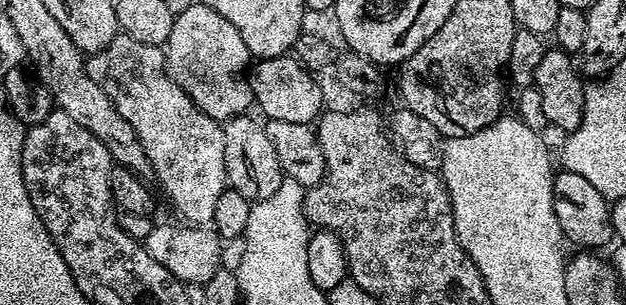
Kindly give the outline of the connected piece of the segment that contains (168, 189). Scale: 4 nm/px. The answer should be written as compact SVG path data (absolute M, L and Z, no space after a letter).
M119 33L112 44L108 44L108 48L86 58L86 71L88 76L92 76L92 80L102 85L108 100L116 104L120 116L124 116L124 120L132 124L150 161L153 177L158 177L163 192L186 217L183 219L187 223L203 227L213 223L216 200L220 200L220 192L228 189L224 168L224 132L217 120L205 114L184 92L184 88L176 84L176 80L166 69L163 47L140 44L140 40L132 40L127 34Z

